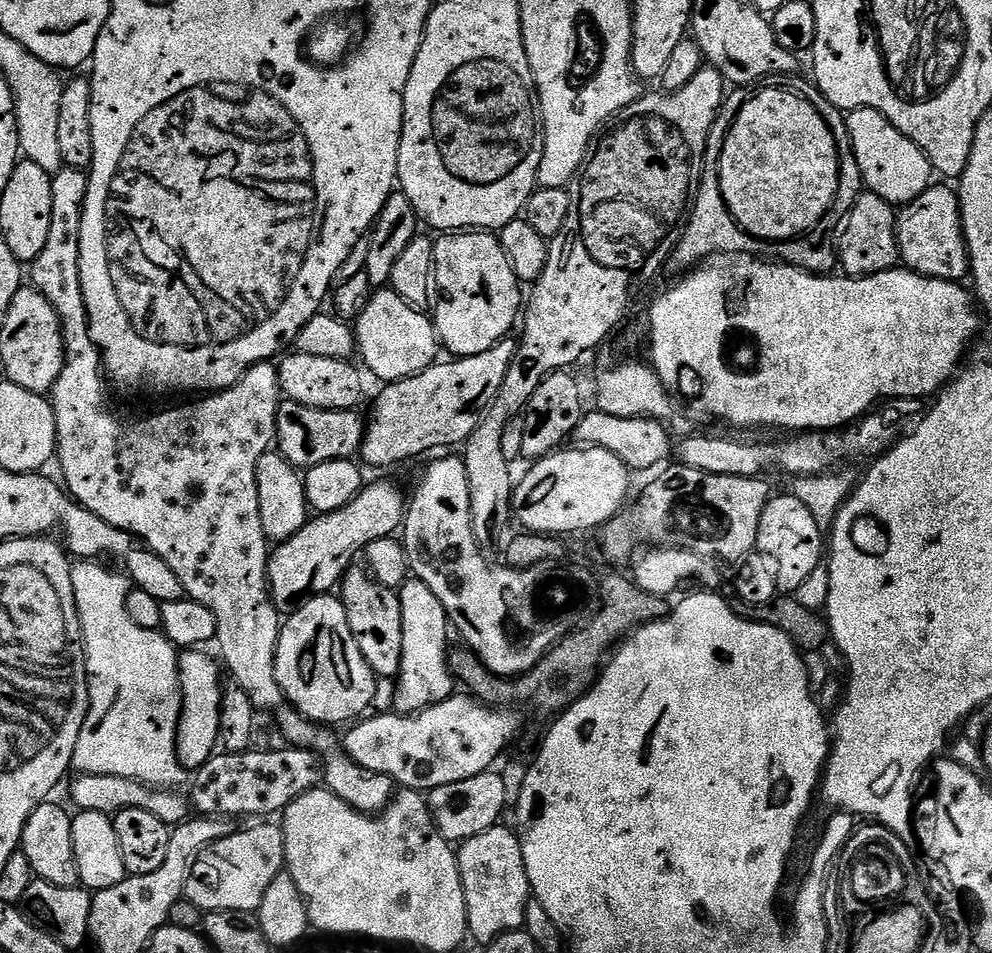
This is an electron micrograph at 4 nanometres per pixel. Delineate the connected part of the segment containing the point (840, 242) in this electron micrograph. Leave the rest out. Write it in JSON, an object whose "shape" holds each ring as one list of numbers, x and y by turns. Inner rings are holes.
{"shape":[[863,191,854,202,838,229,836,237,836,258,838,268,845,276,873,276,889,272,901,263,900,247,896,241,896,218,898,212,878,194]]}

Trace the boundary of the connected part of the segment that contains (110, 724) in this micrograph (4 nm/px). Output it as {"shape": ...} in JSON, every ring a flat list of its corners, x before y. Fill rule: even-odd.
{"shape":[[76,562,72,565,72,585,74,586,74,599,76,600,76,609,80,615,80,634,84,642,84,661,88,671,88,713,86,722,82,726,82,734,78,734,78,746,74,746,74,758,72,759,72,768,77,773,89,776,90,774,114,774,118,778,130,778,137,780,139,784,147,784,156,790,176,790,181,786,186,770,181,766,180,759,176,753,176,731,184,699,182,698,182,686,180,685,180,657,175,644,171,644,163,631,155,628,143,628,138,626,130,618,126,610,126,598,133,590,133,583,127,575,119,574,115,576,108,568,103,568,100,562]]}

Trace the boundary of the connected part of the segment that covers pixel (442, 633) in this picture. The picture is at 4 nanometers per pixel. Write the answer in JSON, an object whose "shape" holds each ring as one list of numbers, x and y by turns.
{"shape":[[409,578,398,589,398,595,402,610,402,666,394,680,396,693,392,700,397,713,415,714,453,695,454,677,448,668,450,625,442,602,438,602,426,582]]}

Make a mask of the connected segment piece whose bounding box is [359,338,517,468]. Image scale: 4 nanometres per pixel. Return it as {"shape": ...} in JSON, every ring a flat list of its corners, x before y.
{"shape":[[505,338,490,350,482,354,449,359,449,364,437,362,431,364,424,372,411,376,405,380,394,380,376,400,372,408,372,417,369,415,364,430,364,441,360,443,359,455,364,456,363,463,372,468,392,468,403,460,412,460,423,452,432,452,435,448,448,450,451,444,463,445,473,434,490,402,505,381,506,372,510,369,511,360,515,356,517,341]]}

